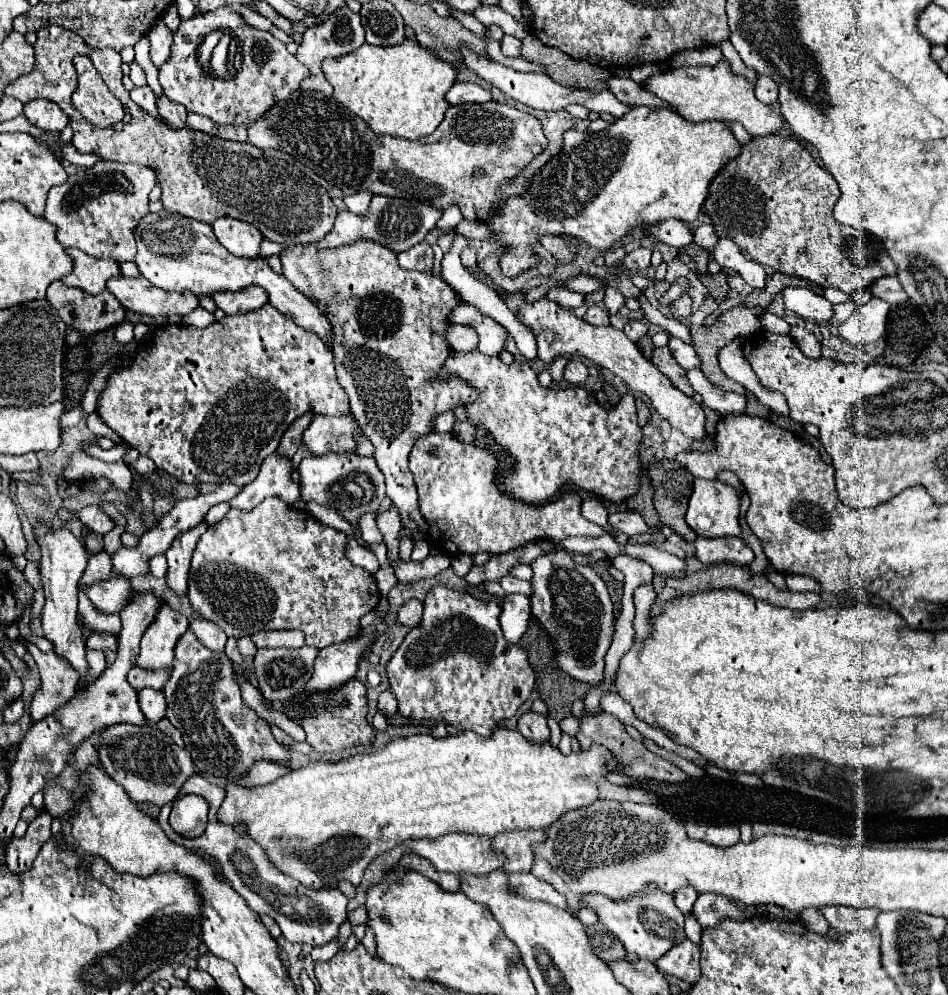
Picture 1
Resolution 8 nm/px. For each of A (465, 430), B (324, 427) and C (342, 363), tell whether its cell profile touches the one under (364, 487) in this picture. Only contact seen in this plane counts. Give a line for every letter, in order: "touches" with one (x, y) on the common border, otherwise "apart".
A: apart
B: touches (334, 452)
C: touches (382, 474)

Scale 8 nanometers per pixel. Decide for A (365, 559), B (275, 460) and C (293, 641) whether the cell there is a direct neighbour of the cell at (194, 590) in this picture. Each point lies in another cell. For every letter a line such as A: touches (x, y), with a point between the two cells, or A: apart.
A: touches (351, 561)
B: touches (261, 502)
C: touches (283, 629)

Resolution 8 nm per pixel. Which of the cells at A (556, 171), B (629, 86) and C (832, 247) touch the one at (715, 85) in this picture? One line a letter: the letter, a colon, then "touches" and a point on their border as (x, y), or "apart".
A: touches (693, 120)
B: touches (657, 96)
C: touches (765, 135)

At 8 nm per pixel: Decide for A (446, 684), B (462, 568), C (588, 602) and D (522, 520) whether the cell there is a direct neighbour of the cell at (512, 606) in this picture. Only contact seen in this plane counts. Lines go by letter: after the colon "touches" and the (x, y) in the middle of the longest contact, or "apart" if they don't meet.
A: touches (502, 629)
B: apart
C: touches (531, 607)
D: apart

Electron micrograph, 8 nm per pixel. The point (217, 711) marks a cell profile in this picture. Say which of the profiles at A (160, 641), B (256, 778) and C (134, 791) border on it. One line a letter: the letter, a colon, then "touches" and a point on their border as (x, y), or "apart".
A: touches (175, 647)
B: touches (260, 760)
C: touches (191, 757)

